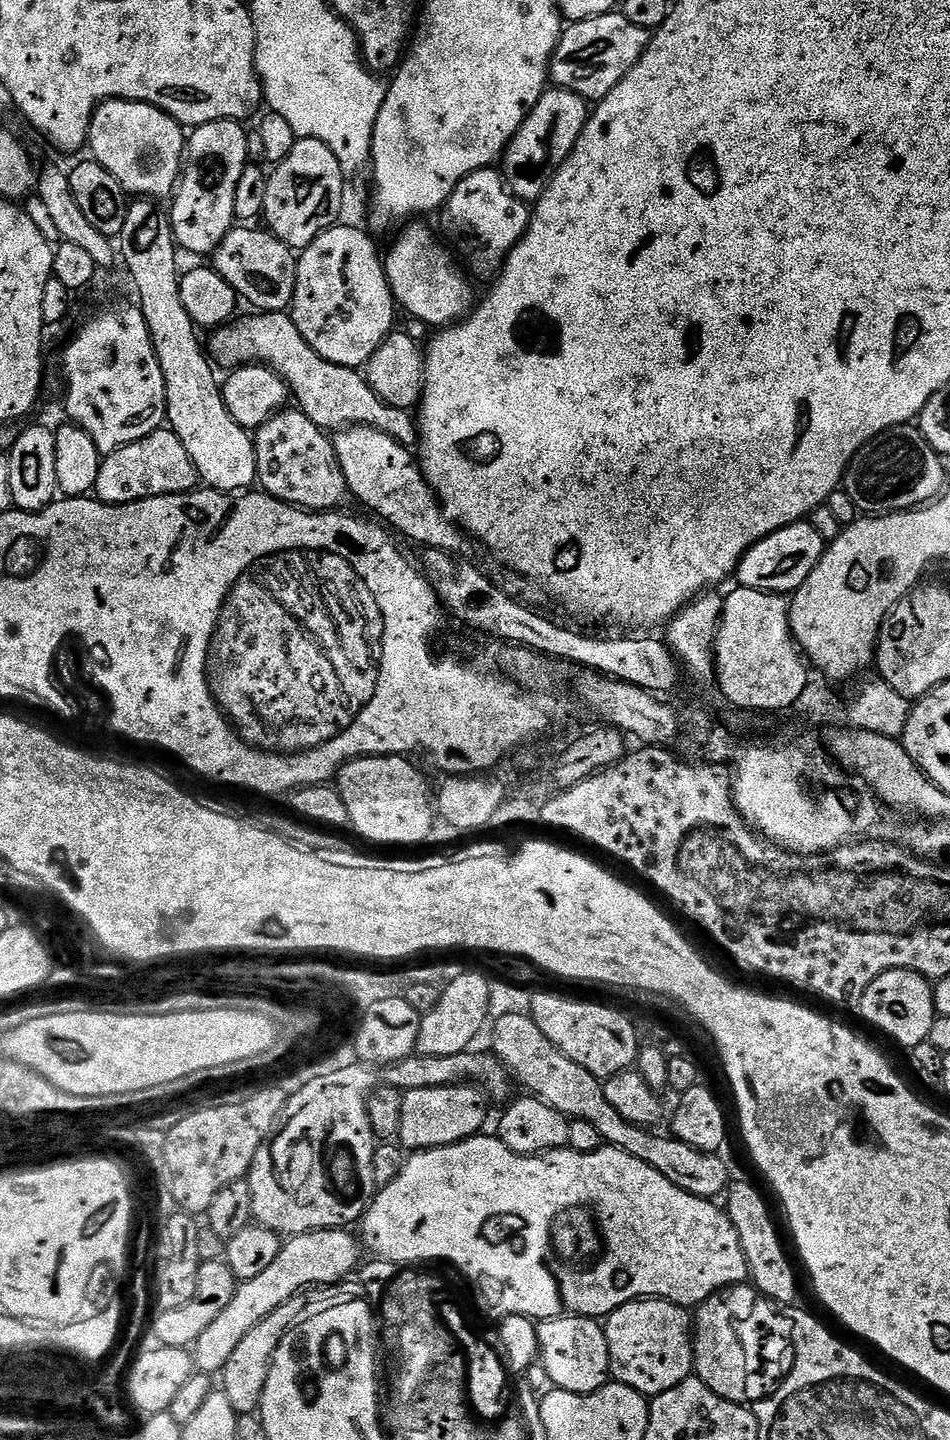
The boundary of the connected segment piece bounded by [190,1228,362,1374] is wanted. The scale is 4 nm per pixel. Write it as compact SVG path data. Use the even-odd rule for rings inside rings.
M325 1228L322 1232L307 1232L301 1236L293 1236L283 1241L278 1258L265 1272L257 1274L254 1278L237 1283L234 1298L202 1330L198 1342L193 1344L190 1351L194 1361L194 1368L197 1372L209 1374L223 1373L226 1366L226 1358L234 1354L238 1342L270 1314L270 1310L278 1310L282 1302L301 1295L311 1284L336 1284L343 1276L348 1276L356 1268L360 1260L361 1245L357 1237L351 1236L351 1231ZM356 1239L356 1240L355 1240ZM357 1244L357 1245L356 1245Z

